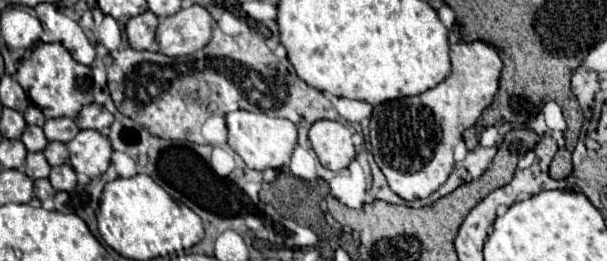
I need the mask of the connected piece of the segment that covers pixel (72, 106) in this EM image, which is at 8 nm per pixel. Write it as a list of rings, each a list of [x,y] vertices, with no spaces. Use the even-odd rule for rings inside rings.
[[[38,44],[30,58],[18,68],[18,82],[28,92],[32,102],[40,106],[46,118],[68,116],[76,118],[80,108],[94,102],[92,68],[76,62],[62,44]]]

